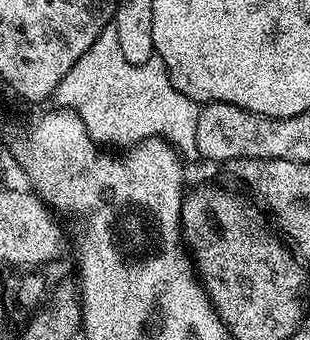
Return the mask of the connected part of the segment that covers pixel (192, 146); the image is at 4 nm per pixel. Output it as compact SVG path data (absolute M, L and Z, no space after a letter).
M115 28L100 32L90 51L66 71L66 79L58 83L54 101L59 108L76 113L89 135L101 146L131 147L159 137L167 141L181 158L197 156L200 105L170 83L168 68L160 57L154 55L141 65L126 63L126 55L122 55L122 47L118 47Z

